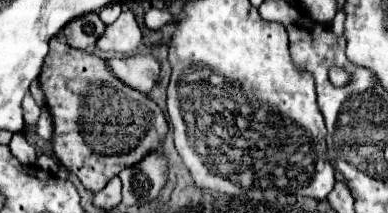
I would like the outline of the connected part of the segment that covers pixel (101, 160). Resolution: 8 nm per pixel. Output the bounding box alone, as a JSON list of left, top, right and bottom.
[39,36,167,192]

